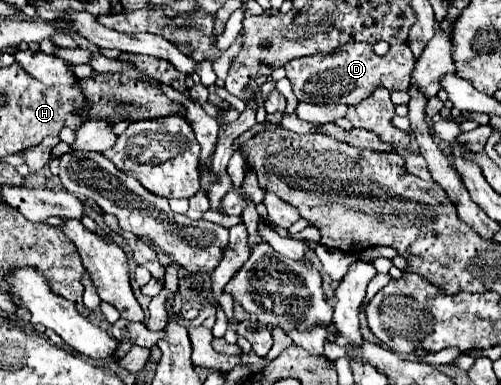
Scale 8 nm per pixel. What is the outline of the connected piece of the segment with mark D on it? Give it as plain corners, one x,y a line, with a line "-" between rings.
346,43
342,47
338,47
332,53
318,53
318,55
308,55
308,57
300,57
300,59
292,59
284,65
286,69
286,77
292,83
294,95
298,97
298,101
306,101
306,103
346,103
346,105
358,105
360,101
364,101
366,97
372,95
372,91
376,87
386,87
388,91
406,91
410,85
410,75
414,71
414,55
410,53
410,47
406,43
402,45
392,45
392,49
384,55
378,57
372,49
372,45
368,43

